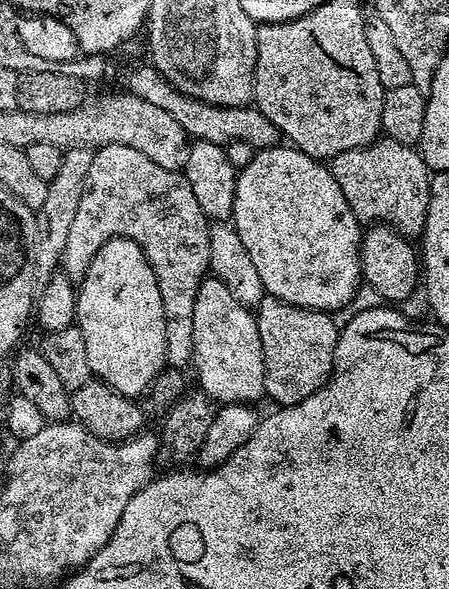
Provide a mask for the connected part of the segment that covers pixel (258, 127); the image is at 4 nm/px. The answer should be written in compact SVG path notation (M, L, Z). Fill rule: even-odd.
M145 64L129 73L127 90L138 98L163 108L180 123L180 127L184 128L189 138L216 143L223 147L232 141L246 142L250 143L255 150L270 149L281 142L282 136L279 129L270 119L265 118L257 107L249 105L240 108L226 108L204 103L202 100L194 100L172 87L151 64Z

